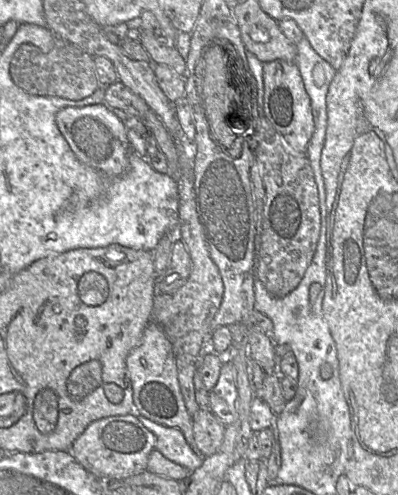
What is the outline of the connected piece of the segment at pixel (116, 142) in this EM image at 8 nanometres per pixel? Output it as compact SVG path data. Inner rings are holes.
M103 102L84 107L65 107L56 113L55 121L77 159L110 177L124 174L129 167L128 155L133 151L123 121Z

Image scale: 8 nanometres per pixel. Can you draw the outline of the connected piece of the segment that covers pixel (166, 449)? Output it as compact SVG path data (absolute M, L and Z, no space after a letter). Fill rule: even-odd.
M133 413L138 420L155 436L155 450L168 460L194 472L203 462L203 456L196 454L177 428L156 423Z

